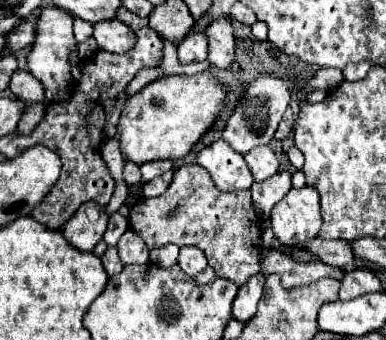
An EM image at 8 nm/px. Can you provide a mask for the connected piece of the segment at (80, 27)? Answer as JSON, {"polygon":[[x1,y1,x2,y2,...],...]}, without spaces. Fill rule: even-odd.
{"polygon":[[74,19,74,37,76,37,76,41,82,43,90,35,92,35,92,23,86,23,82,19]]}

